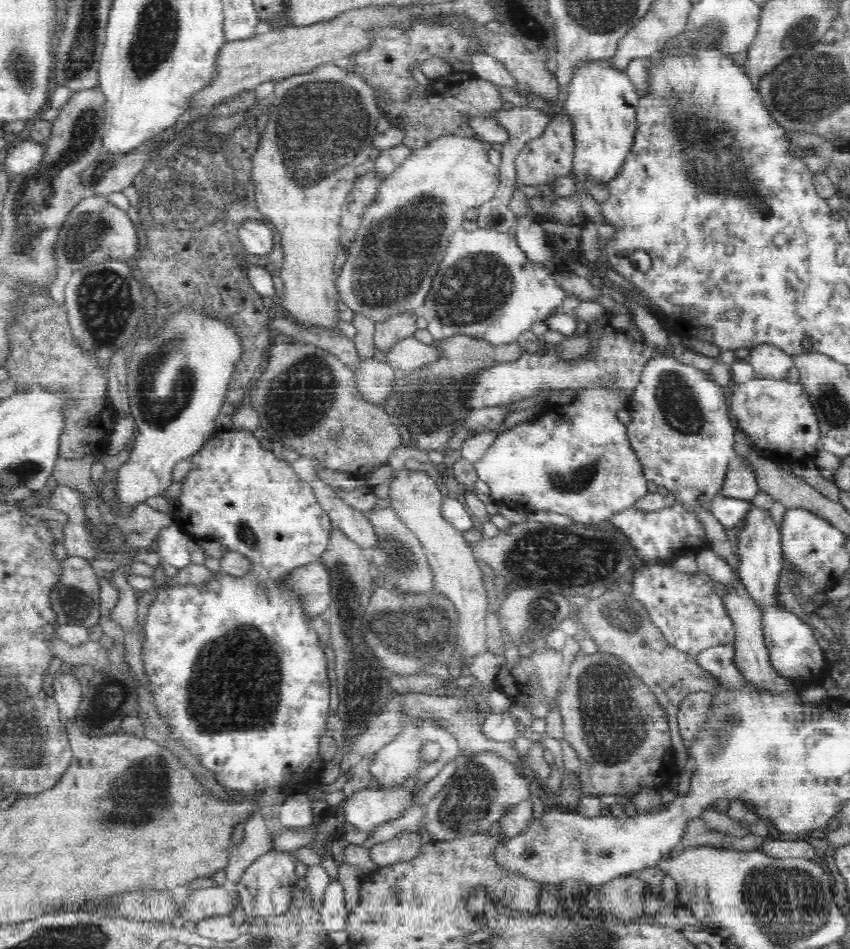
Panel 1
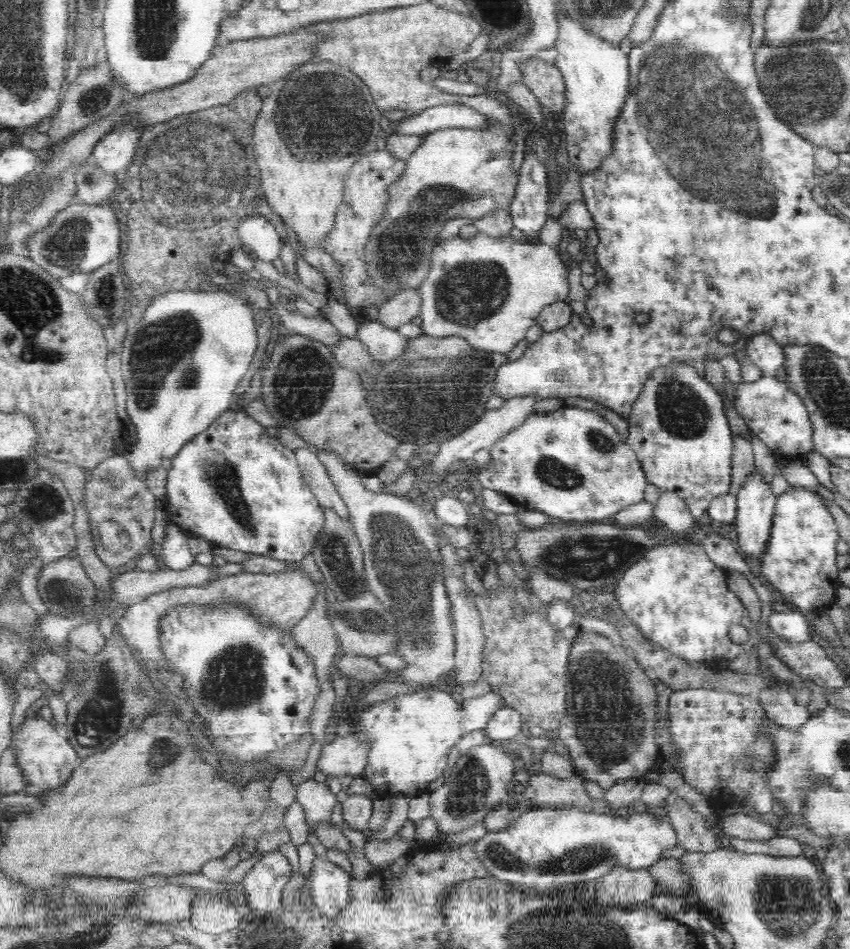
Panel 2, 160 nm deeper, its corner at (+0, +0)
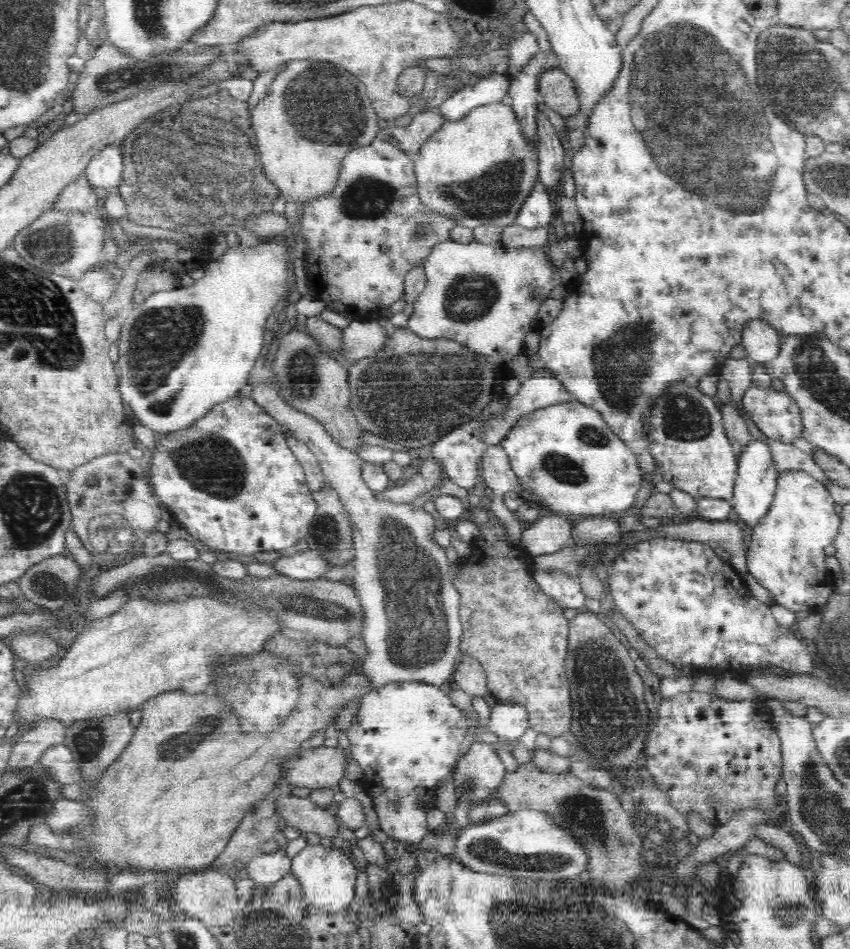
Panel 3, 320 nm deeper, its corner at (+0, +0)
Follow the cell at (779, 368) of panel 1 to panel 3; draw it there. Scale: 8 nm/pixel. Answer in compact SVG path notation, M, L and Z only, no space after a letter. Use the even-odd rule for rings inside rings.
M750 321L743 326L741 340L746 351L745 360L750 364L774 362L780 356L781 338L770 325L764 321Z

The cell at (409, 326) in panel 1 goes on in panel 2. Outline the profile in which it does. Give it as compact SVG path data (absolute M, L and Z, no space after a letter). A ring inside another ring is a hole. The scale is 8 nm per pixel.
M405 290L378 308L376 323L392 330L410 324L420 314L422 299L418 290Z

